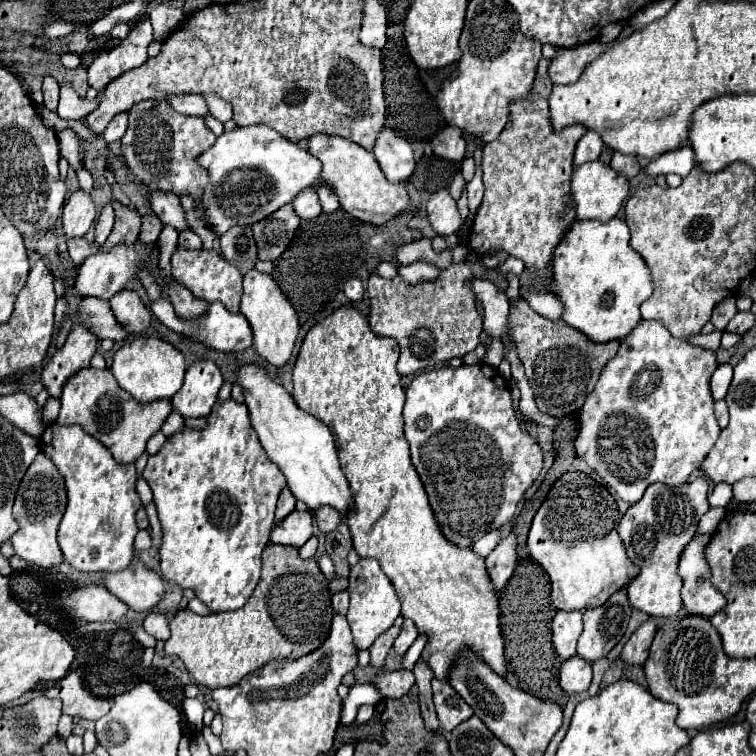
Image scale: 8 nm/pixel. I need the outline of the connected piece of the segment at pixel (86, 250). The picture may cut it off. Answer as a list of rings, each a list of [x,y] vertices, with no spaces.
[[[68,241],[68,253],[74,263],[82,263],[98,245],[88,245],[88,241]]]

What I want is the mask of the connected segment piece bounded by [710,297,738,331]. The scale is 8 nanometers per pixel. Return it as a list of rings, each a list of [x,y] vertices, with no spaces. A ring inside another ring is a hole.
[[[726,297],[724,301],[720,301],[720,303],[714,307],[710,321],[714,323],[714,327],[716,327],[718,331],[724,331],[726,325],[728,325],[728,321],[730,321],[736,313],[738,313],[738,309],[736,309],[736,305],[734,305],[734,297]]]

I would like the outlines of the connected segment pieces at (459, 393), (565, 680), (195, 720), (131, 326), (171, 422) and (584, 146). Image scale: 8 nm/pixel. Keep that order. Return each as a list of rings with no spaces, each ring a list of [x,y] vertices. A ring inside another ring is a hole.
[[[478,363],[478,365],[460,365],[456,369],[450,369],[450,367],[444,367],[444,369],[438,369],[438,371],[430,371],[430,373],[422,373],[418,375],[410,387],[406,389],[406,403],[404,403],[404,437],[410,445],[410,457],[412,457],[412,463],[426,487],[426,493],[430,497],[430,505],[434,509],[434,515],[442,527],[442,533],[452,541],[456,543],[458,547],[470,547],[472,543],[476,543],[484,533],[496,529],[496,527],[502,527],[506,521],[510,521],[516,513],[516,505],[518,501],[522,499],[522,495],[526,493],[526,489],[534,483],[534,479],[538,477],[540,469],[542,469],[542,451],[538,447],[538,443],[534,441],[534,437],[526,431],[524,423],[516,417],[514,409],[512,409],[512,401],[510,401],[510,389],[508,389],[508,383],[504,381],[504,377],[490,365],[486,363]]]
[[[574,655],[572,659],[566,659],[560,667],[560,687],[572,695],[586,691],[592,681],[592,667],[582,657]]]
[[[184,699],[184,715],[188,719],[188,723],[192,723],[196,727],[196,731],[202,729],[202,715],[204,715],[204,705],[198,699]]]
[[[122,289],[120,293],[116,293],[110,299],[110,307],[112,307],[118,323],[124,325],[130,333],[144,331],[152,321],[150,311],[144,307],[142,299],[134,291]]]
[[[172,411],[172,413],[170,413],[170,417],[166,419],[166,423],[162,425],[162,433],[164,433],[166,437],[172,437],[174,433],[182,431],[184,427],[186,427],[186,425],[184,425],[182,415],[180,415],[180,413],[176,413],[176,411]]]
[[[588,129],[582,139],[578,141],[576,145],[576,153],[574,153],[574,165],[582,165],[586,161],[596,161],[602,153],[602,147],[604,147],[604,141],[598,137],[596,131]]]

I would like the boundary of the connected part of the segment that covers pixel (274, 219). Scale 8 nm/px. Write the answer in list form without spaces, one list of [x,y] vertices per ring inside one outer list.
[[[290,203],[280,207],[264,221],[258,221],[252,227],[258,245],[258,259],[262,261],[278,259],[292,241],[298,225],[300,225],[300,217],[296,217],[296,211],[292,209]]]

